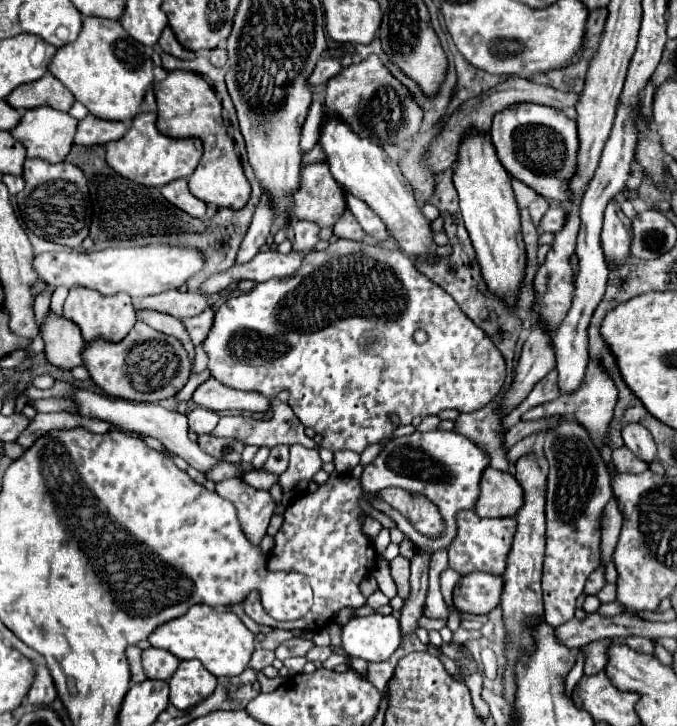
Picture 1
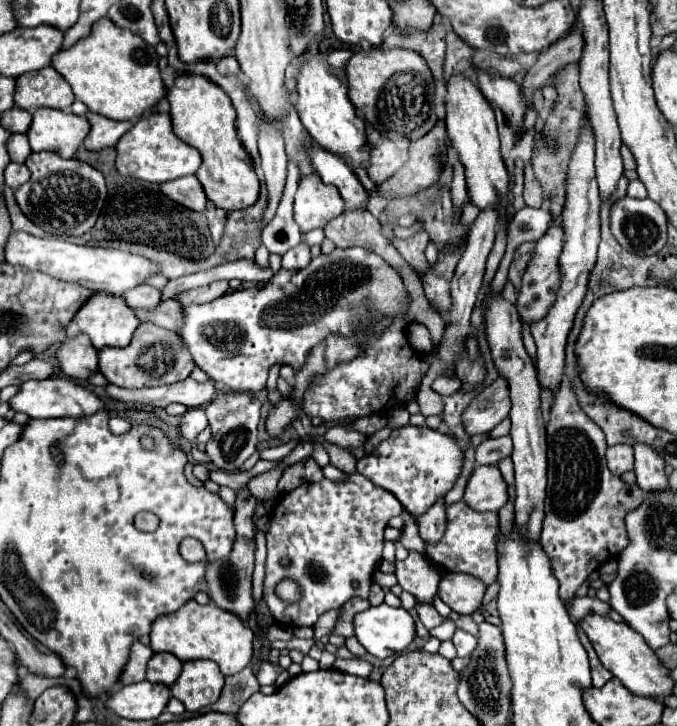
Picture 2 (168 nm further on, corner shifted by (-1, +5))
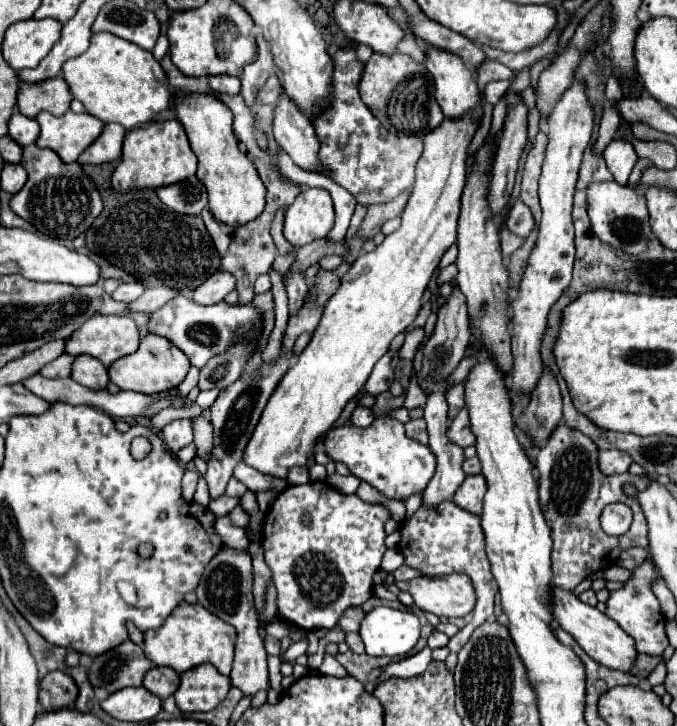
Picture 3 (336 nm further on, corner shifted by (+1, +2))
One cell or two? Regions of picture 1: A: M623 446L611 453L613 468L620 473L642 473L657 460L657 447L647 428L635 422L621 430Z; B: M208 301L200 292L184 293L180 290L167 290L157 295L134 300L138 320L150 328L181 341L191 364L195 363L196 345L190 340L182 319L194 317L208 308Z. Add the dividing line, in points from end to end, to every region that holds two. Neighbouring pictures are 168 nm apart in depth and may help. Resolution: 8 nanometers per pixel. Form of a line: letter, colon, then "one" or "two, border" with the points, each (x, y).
A: two, border (623, 446), (630, 448), (649, 464)
B: two, border (137, 311), (139, 309), (156, 309), (181, 320)

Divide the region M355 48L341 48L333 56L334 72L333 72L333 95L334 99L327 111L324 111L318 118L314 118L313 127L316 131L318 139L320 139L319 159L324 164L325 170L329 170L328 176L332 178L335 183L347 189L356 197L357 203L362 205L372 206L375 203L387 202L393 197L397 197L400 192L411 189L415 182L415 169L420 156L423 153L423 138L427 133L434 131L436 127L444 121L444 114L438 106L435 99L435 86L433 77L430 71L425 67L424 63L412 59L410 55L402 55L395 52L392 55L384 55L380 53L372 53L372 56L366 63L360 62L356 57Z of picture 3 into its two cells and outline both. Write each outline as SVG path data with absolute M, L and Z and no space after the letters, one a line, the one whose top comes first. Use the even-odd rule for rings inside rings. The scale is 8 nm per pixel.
M341 48L333 56L334 99L327 111L314 118L313 127L321 144L319 159L325 170L329 170L328 176L350 191L357 203L372 206L411 189L416 165L423 153L423 140L387 131L364 105L357 86L363 63L356 54L355 48Z
M373 52L370 59L363 63L357 86L364 105L392 133L415 136L423 140L427 133L434 131L445 119L435 99L436 84L433 83L432 74L424 63L418 63L410 55Z

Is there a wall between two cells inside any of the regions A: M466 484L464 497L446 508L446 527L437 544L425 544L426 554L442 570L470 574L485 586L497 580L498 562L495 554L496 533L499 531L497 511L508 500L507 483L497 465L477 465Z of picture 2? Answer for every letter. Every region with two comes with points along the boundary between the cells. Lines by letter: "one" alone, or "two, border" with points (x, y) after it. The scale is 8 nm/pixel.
A: two, border (461, 500), (473, 509), (496, 512)

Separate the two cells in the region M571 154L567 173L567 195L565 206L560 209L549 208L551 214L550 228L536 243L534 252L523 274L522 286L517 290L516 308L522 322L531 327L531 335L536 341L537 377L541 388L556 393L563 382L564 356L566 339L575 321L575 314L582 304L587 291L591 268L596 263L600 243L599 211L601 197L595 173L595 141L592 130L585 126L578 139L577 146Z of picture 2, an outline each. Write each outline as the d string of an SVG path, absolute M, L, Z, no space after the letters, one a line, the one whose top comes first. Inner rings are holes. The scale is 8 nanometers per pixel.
M585 126L571 154L567 173L567 195L565 206L560 208L563 218L565 243L558 257L561 270L561 283L555 304L549 308L546 317L531 325L531 335L536 341L537 377L541 388L556 393L563 382L566 339L575 321L575 314L582 304L587 291L591 268L596 263L600 243L599 211L601 197L595 173L595 141L592 130Z
M549 208L551 214L550 228L546 234L536 243L534 252L523 274L522 286L517 290L516 308L522 322L526 322L528 326L540 322L546 317L555 304L557 299L558 289L561 283L561 270L558 265L558 257L562 253L565 243L565 233L563 231L563 218L560 209Z

